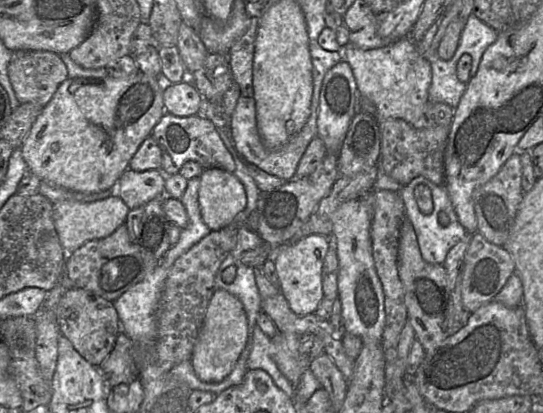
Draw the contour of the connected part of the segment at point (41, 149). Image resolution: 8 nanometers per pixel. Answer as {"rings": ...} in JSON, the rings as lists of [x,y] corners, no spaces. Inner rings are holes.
{"rings":[[[141,71],[135,76],[121,78],[67,78],[42,109],[20,146],[28,172],[36,175],[41,182],[85,194],[115,189],[139,146],[166,113],[163,91],[171,84],[174,83],[162,73],[152,77]]]}

